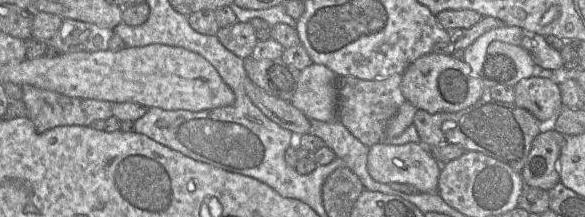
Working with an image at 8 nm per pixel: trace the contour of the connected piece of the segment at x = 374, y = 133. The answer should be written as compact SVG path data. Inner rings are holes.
M402 74L384 79L363 80L353 76L338 76L337 119L367 147L383 142L388 121L406 101L401 92Z

